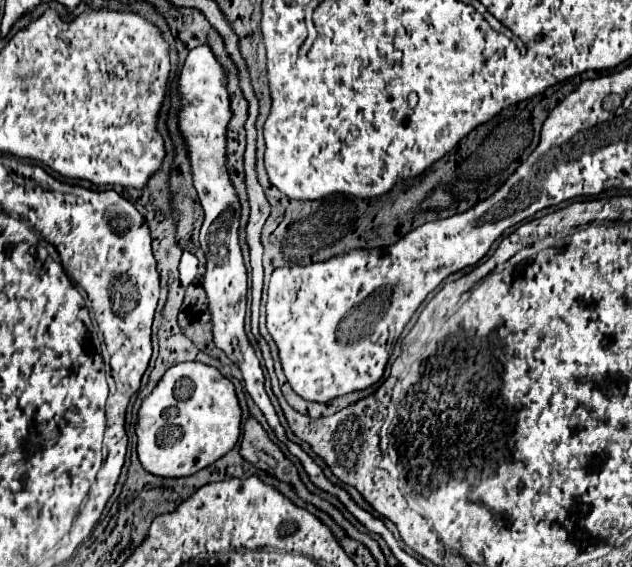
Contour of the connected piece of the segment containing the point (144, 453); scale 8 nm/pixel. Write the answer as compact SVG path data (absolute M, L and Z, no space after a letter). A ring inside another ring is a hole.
M201 361L177 363L157 383L153 393L143 401L137 413L137 455L141 465L159 477L187 477L199 469L215 463L219 457L229 453L241 435L241 405L233 383L223 377L215 367Z

